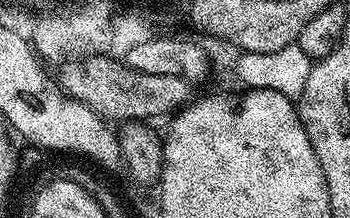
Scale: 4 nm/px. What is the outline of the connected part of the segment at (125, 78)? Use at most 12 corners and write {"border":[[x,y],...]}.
{"border":[[86,56],[60,86],[100,118],[151,120],[182,108],[191,85]]}

